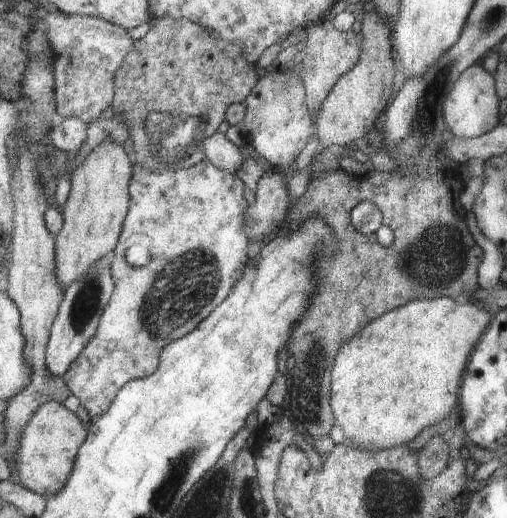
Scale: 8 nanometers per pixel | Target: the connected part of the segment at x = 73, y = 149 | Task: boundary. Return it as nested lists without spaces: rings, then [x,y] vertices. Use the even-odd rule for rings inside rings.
[[[67,118],[59,126],[54,127],[51,142],[57,151],[65,152],[65,154],[77,154],[84,149],[85,142],[89,141],[91,128],[92,126],[87,126],[82,119]]]

